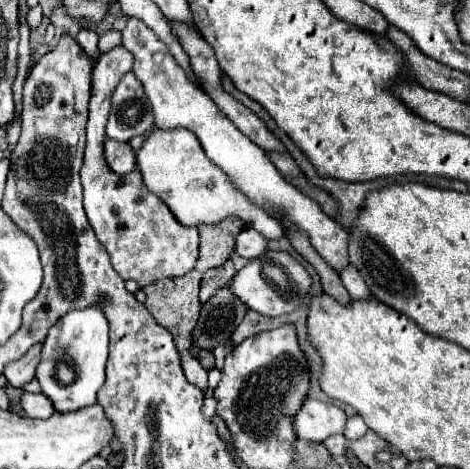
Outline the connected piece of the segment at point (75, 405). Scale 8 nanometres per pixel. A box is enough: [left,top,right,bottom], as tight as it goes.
[37,305,109,413]

